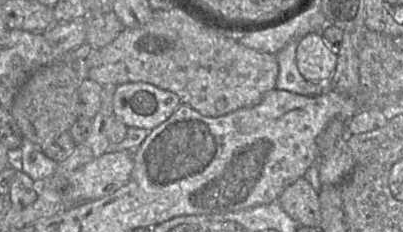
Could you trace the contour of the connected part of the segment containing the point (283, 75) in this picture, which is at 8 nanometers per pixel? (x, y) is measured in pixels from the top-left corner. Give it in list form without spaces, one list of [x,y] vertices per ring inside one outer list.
[[[299,40],[290,41],[276,54],[279,65],[276,88],[303,95],[306,80],[299,72],[295,59],[298,42]]]

